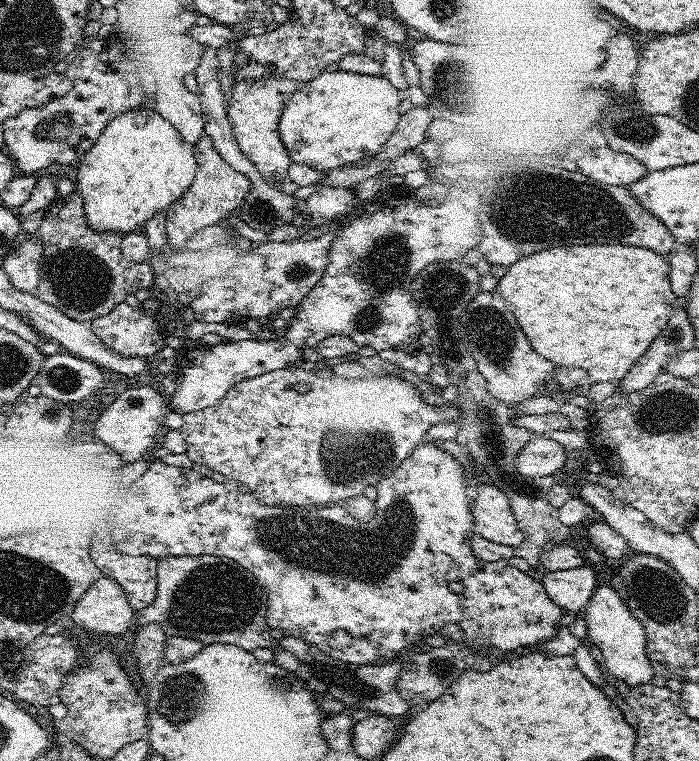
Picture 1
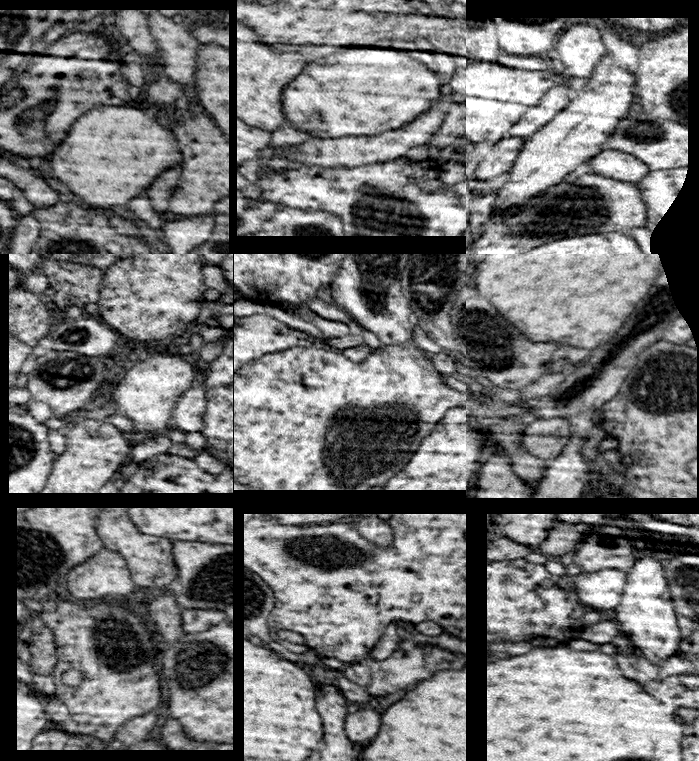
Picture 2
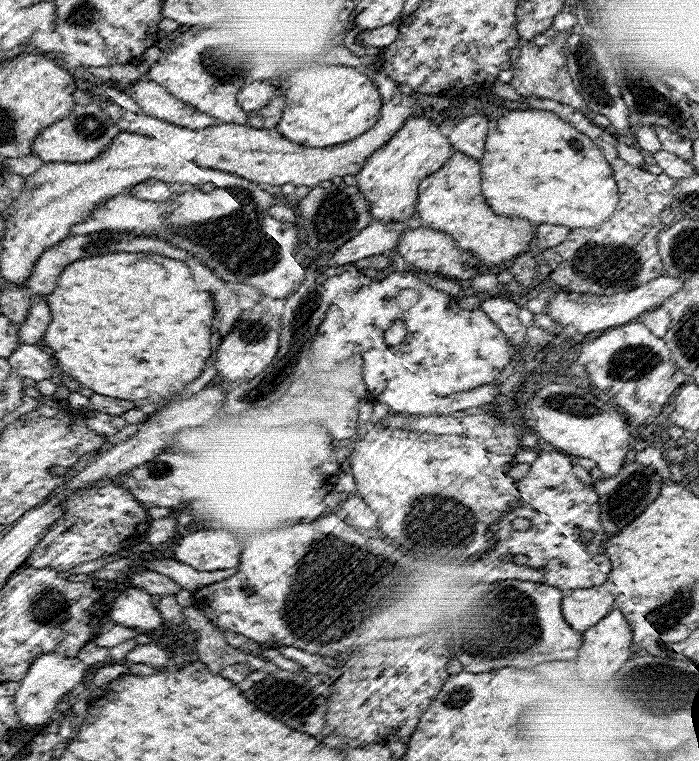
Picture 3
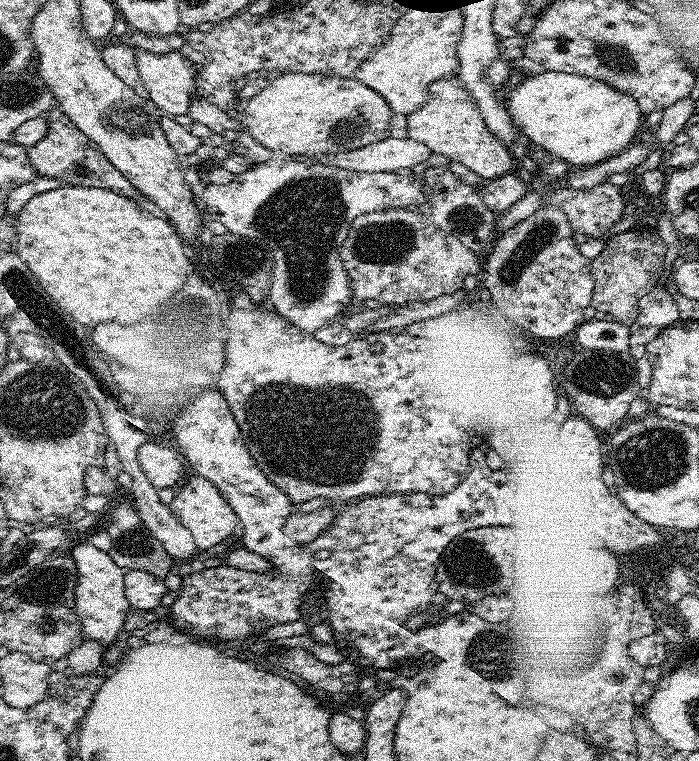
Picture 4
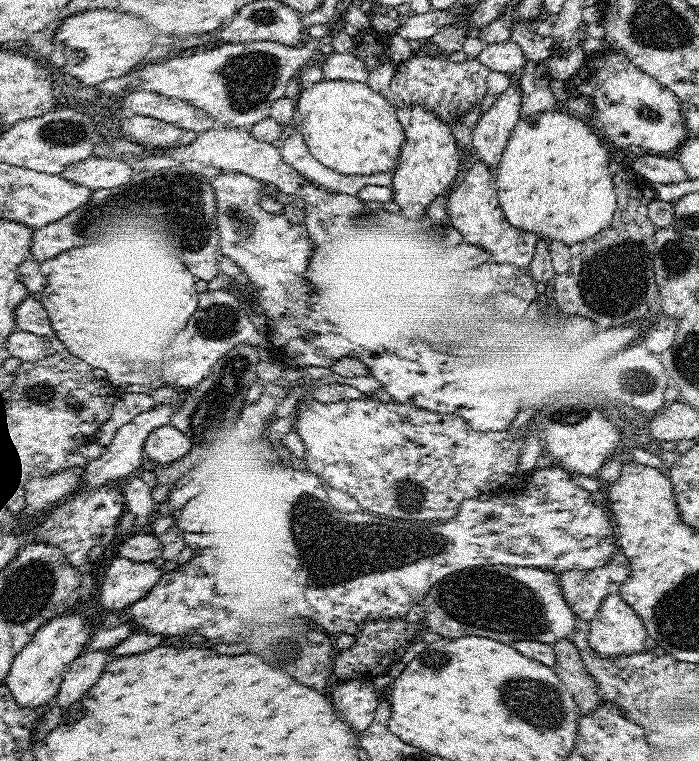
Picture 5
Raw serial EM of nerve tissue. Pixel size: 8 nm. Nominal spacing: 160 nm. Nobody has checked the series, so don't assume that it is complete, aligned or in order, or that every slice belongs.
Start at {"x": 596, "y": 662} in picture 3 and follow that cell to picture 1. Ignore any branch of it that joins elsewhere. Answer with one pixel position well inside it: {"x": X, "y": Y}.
{"x": 105, "y": 610}

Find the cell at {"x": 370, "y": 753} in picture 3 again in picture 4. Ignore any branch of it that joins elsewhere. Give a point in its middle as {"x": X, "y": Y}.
{"x": 349, "y": 736}

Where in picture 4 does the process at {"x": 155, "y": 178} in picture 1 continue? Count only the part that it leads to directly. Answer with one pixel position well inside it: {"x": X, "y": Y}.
{"x": 568, "y": 115}

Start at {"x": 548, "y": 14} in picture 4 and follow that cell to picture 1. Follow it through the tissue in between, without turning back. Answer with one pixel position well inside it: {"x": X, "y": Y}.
{"x": 103, "y": 85}

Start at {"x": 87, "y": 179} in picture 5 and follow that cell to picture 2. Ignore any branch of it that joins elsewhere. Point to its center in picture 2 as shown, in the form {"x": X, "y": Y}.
{"x": 609, "y": 163}

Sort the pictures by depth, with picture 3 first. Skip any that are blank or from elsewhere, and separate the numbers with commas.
3, 5, 1, 2, 4

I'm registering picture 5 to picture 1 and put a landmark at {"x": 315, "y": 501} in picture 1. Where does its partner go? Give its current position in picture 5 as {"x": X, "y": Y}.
{"x": 382, "y": 509}

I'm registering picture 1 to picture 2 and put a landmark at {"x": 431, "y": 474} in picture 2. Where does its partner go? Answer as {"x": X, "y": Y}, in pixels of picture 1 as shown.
{"x": 424, "y": 491}

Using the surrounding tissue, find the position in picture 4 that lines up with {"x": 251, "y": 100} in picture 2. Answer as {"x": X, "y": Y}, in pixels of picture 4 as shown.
{"x": 406, "y": 102}

